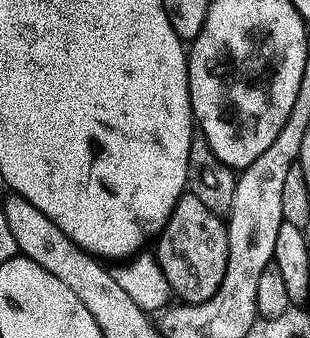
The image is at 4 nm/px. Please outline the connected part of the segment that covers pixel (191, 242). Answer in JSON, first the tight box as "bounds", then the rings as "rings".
{"bounds":[155,193,230,304],"rings":[[[191,193],[185,194],[164,231],[158,236],[155,247],[155,261],[165,271],[173,292],[179,297],[181,295],[185,304],[209,303],[218,289],[222,289],[230,253],[228,229],[225,220],[206,209],[198,197]]]}

